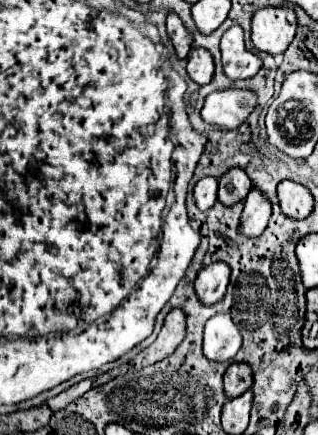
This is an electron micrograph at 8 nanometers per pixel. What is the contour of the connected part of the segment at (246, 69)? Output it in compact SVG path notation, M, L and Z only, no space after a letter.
M233 25L223 33L221 55L223 55L225 75L233 81L253 77L263 65L257 55L247 51L243 41L243 29L239 25Z

